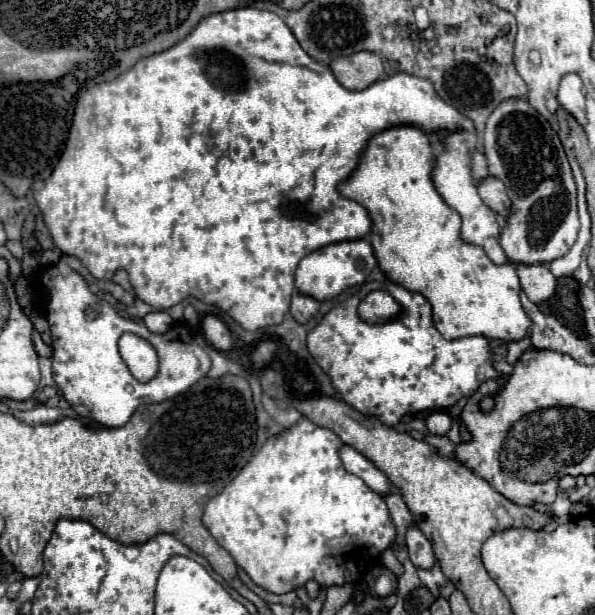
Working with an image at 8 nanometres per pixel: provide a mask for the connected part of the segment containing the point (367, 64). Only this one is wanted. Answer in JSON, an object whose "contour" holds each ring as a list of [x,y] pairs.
{"contour":[[[367,50],[355,52],[351,56],[339,56],[329,66],[339,84],[343,84],[347,90],[369,88],[383,74],[381,58]]]}

